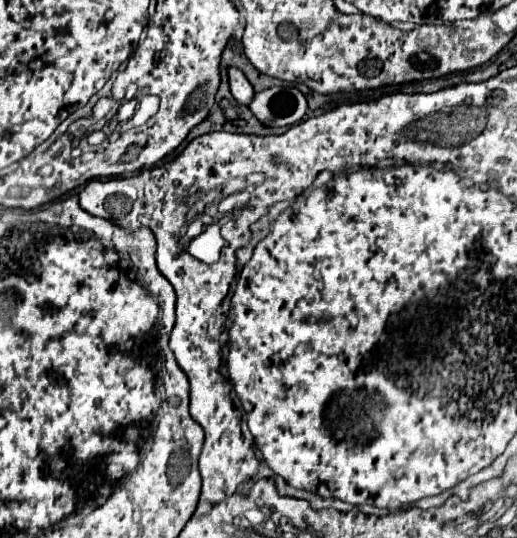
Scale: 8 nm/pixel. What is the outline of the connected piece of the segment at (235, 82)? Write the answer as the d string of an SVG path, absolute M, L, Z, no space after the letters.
M230 68L228 70L228 76L230 76L230 92L232 96L240 102L240 104L246 104L250 102L250 98L256 94L252 84L248 82L248 78L238 70L238 68Z

